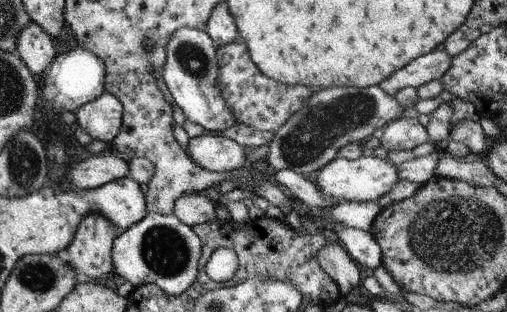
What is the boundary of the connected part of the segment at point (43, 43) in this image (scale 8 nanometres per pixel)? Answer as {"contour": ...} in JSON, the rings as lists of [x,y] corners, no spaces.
{"contour":[[[33,22],[20,34],[16,53],[35,75],[46,71],[58,55],[54,39]]]}

